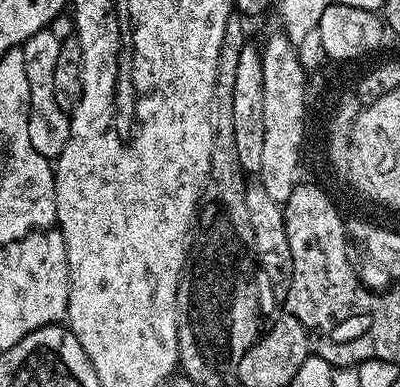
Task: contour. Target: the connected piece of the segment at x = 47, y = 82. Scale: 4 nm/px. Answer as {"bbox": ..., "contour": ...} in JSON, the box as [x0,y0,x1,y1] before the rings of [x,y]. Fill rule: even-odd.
{"bbox":[21,29,70,161],"contour":[[[54,29],[37,31],[28,41],[21,46],[24,53],[24,69],[28,73],[28,91],[30,93],[30,112],[28,113],[28,138],[32,141],[32,149],[40,153],[44,158],[51,161],[57,160],[58,154],[68,145],[70,136],[70,115],[64,109],[60,109],[59,102],[56,101],[55,70],[56,57],[60,53],[62,39],[54,32]]]}

